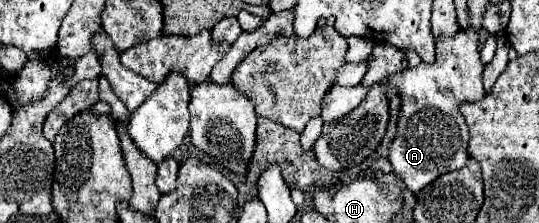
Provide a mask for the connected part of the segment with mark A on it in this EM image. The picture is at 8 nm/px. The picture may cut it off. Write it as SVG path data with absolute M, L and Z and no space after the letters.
M459 30L455 36L435 42L437 58L433 64L421 62L387 80L389 86L401 92L401 118L397 138L389 150L389 162L395 174L407 184L411 192L419 192L437 176L461 170L467 160L469 128L461 114L463 102L477 102L485 96L481 74L483 62L479 58L479 40L469 30Z

